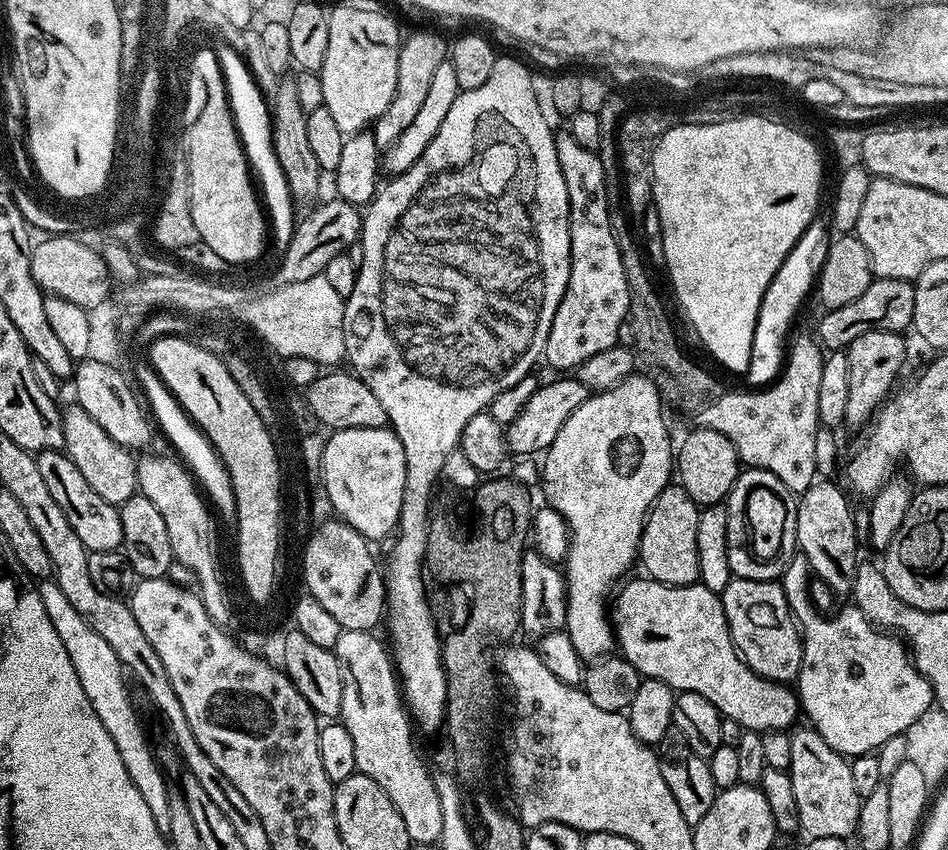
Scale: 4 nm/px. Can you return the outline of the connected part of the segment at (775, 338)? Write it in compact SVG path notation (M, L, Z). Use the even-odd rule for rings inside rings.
M817 218L810 222L810 226L802 234L802 238L798 238L798 242L790 250L790 254L774 274L774 278L762 298L754 326L754 342L750 350L750 362L746 373L746 379L752 383L749 385L767 386L773 383L786 363L786 345L790 340L788 331L792 328L792 319L795 318L800 303L807 298L808 292L810 296L813 291L818 275L818 258L823 257L830 243L829 225L827 223L824 225L822 220Z

